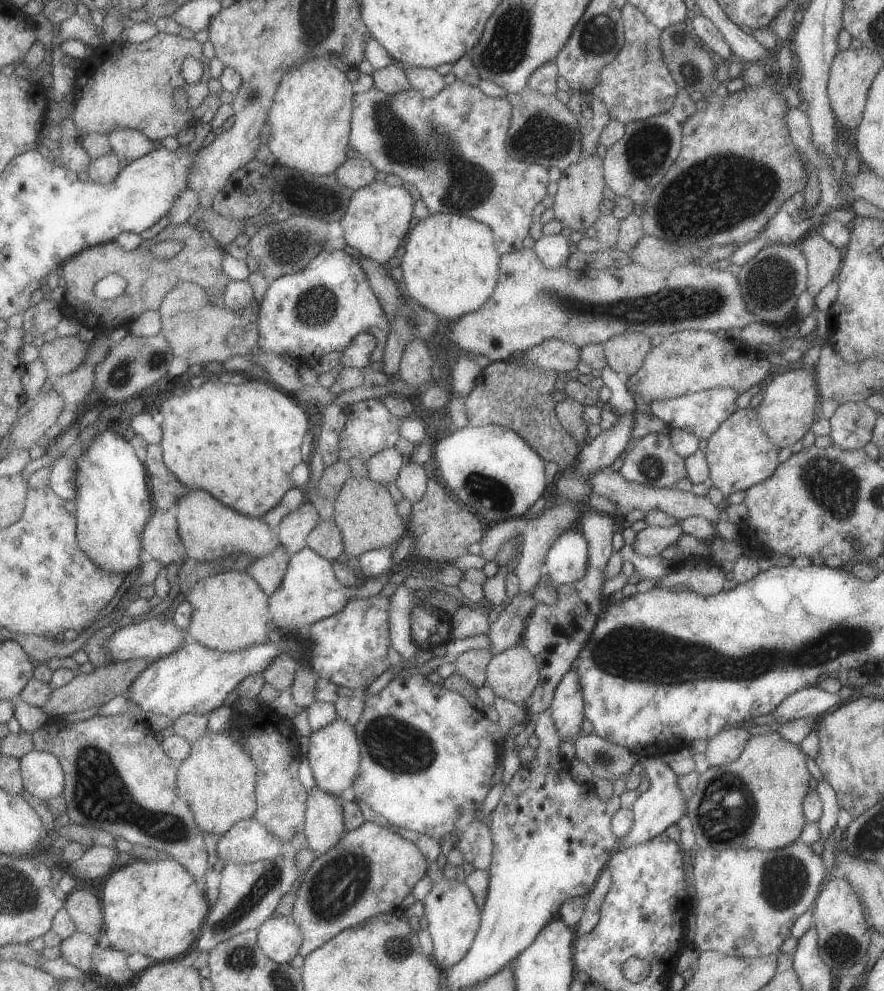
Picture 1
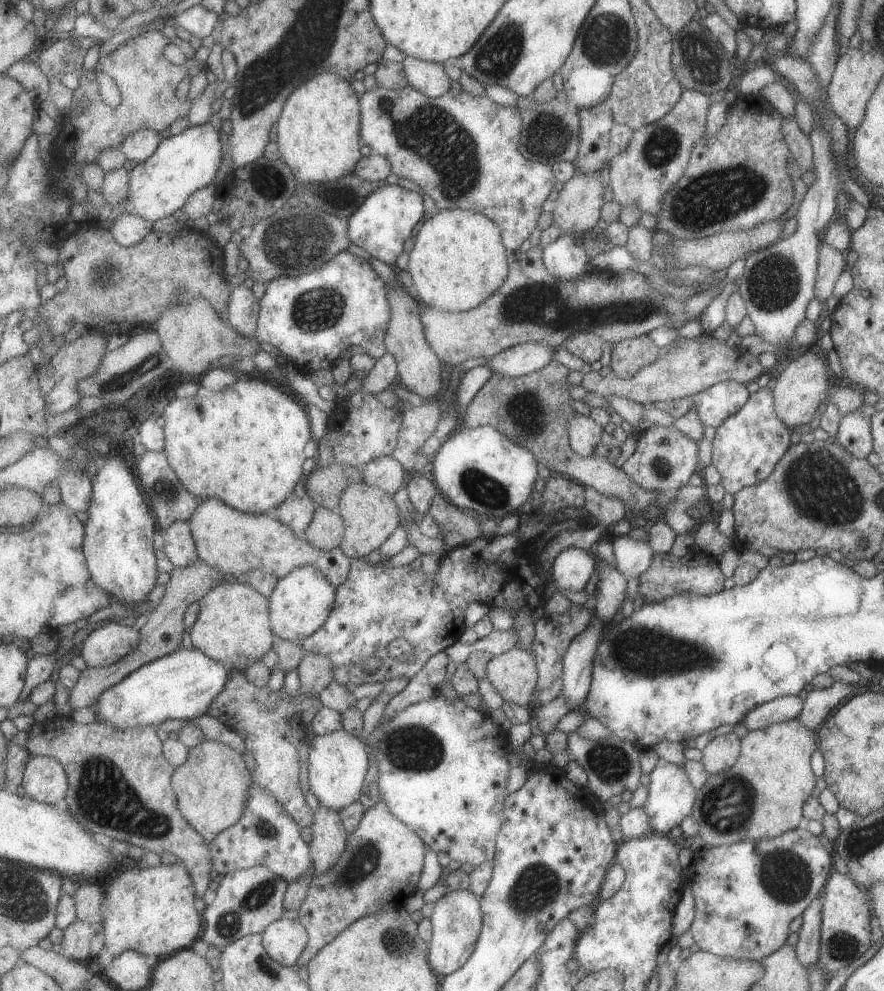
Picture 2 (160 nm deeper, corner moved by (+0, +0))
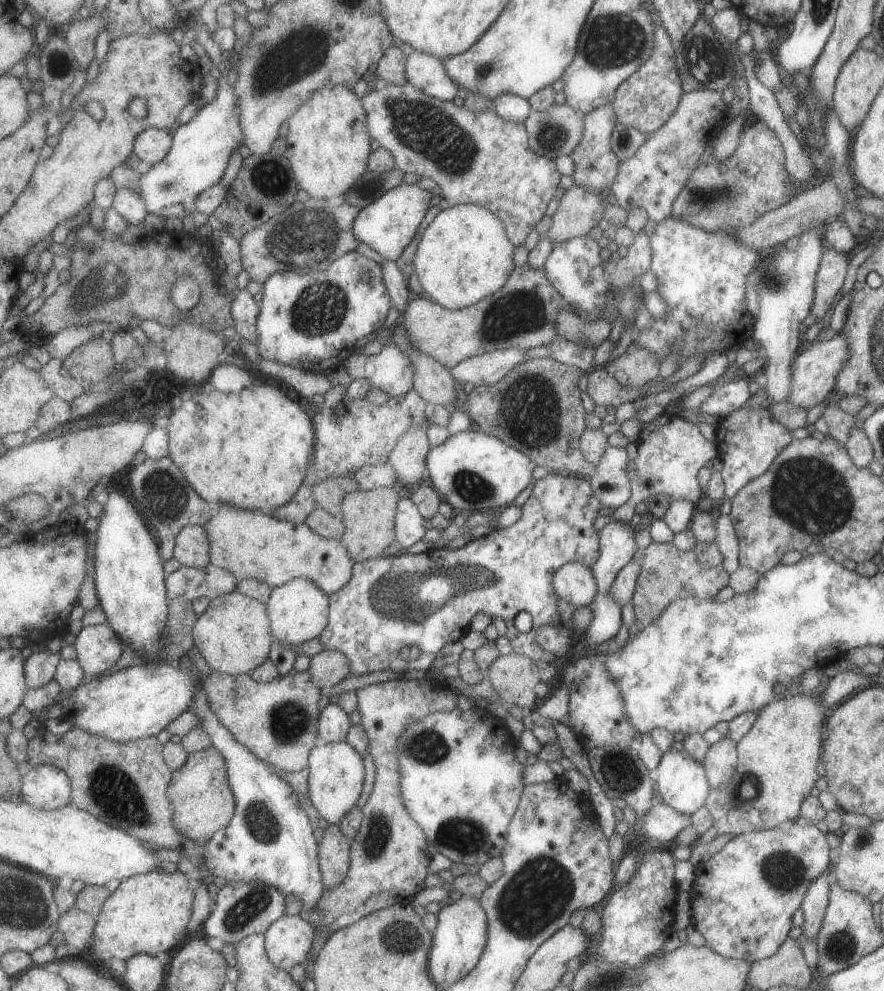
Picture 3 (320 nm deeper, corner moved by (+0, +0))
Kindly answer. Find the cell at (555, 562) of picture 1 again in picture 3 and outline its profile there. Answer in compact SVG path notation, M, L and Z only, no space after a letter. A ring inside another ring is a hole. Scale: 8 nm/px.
M565 563L552 576L552 589L557 602L565 602L579 608L590 606L595 598L597 587L590 568L579 563Z

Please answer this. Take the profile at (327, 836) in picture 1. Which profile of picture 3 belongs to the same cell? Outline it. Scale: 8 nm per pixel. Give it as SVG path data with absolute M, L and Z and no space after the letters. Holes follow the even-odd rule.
M337 825L328 826L323 831L323 838L318 843L318 867L324 888L332 889L346 877L350 861L350 841L341 834Z

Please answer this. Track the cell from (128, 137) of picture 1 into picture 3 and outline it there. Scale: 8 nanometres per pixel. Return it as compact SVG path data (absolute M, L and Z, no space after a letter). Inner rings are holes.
M157 127L146 128L136 136L133 154L140 162L153 166L165 158L172 148L172 133Z

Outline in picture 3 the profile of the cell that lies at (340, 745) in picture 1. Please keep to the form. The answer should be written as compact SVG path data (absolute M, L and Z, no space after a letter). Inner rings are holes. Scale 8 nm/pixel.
M346 741L318 743L308 756L308 797L318 815L329 826L339 824L346 812L349 812L363 786L362 756L349 746Z

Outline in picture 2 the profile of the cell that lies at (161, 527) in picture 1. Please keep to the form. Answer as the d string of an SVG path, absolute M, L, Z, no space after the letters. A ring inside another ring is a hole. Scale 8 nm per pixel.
M185 521L172 522L165 530L159 530L159 547L174 567L186 567L199 559Z

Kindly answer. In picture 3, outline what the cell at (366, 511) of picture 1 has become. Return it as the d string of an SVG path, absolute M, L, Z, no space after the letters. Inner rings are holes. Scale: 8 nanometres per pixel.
M393 487L368 491L358 488L344 496L340 519L344 521L345 532L341 541L353 563L380 557L383 550L394 541L394 516L399 499Z

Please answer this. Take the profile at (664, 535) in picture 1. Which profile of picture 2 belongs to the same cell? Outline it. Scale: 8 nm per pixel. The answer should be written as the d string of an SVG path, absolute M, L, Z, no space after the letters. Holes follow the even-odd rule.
M613 535L612 552L616 569L626 578L638 577L649 568L654 552L648 540L635 541L626 535Z

